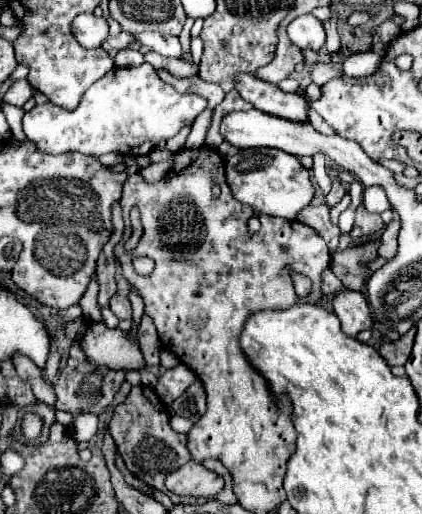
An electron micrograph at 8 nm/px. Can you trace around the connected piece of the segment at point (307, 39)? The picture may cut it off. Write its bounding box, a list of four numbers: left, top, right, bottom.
[287,16,325,50]

